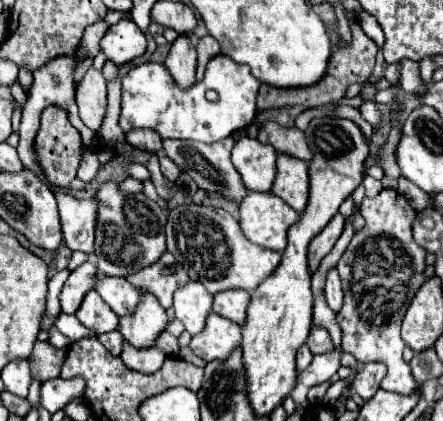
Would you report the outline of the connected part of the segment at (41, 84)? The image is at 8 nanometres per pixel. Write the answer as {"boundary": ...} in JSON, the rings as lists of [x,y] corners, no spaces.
{"boundary":[[[55,57],[55,61],[51,61],[51,65],[43,65],[43,69],[37,69],[33,73],[33,85],[29,89],[27,95],[27,103],[23,107],[23,117],[21,117],[21,127],[19,127],[19,159],[23,161],[23,165],[35,173],[39,171],[39,165],[35,161],[35,153],[33,153],[33,139],[37,135],[37,127],[39,127],[39,117],[43,113],[43,109],[50,105],[58,105],[69,113],[70,123],[80,132],[84,146],[89,147],[95,132],[86,127],[81,121],[78,114],[77,103],[75,103],[75,61],[71,61],[71,57]]]}

